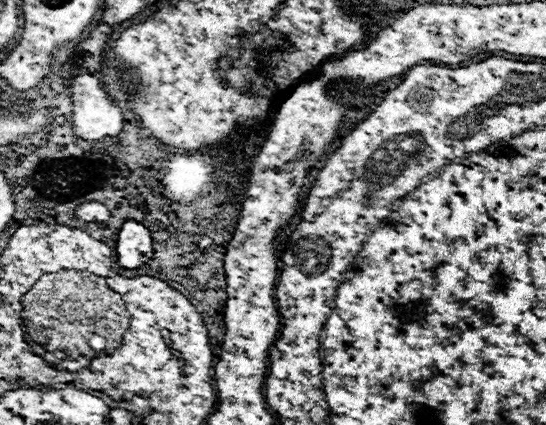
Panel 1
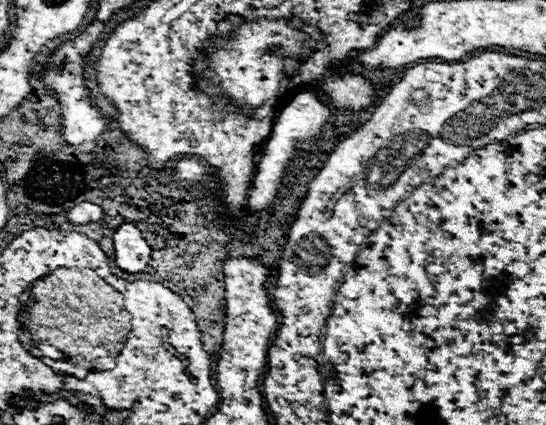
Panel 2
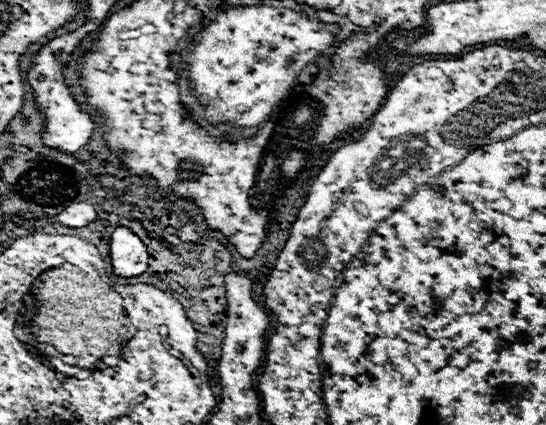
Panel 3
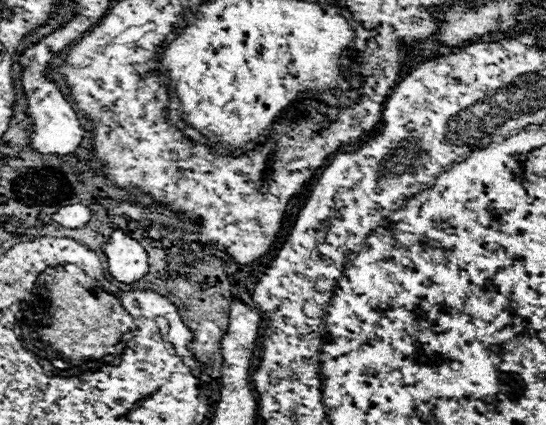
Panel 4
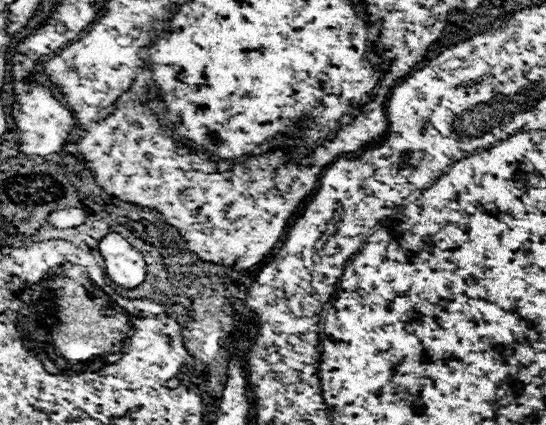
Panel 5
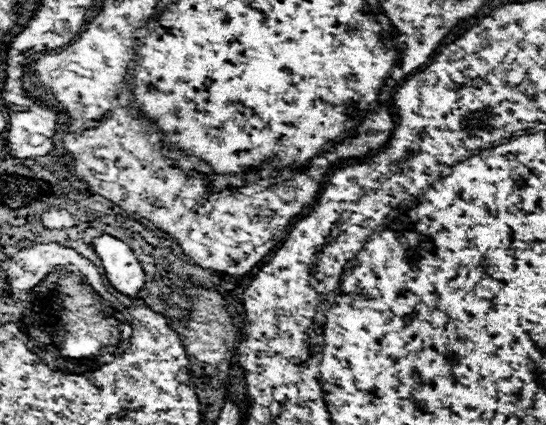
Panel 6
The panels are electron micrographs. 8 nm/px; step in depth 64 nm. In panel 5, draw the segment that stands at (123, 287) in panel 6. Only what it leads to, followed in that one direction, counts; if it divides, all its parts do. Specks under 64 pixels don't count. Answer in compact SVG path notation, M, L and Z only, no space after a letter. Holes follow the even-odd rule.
M112 232L102 238L98 246L104 262L106 274L122 288L136 288L146 278L146 262L140 250L136 250L126 238Z

